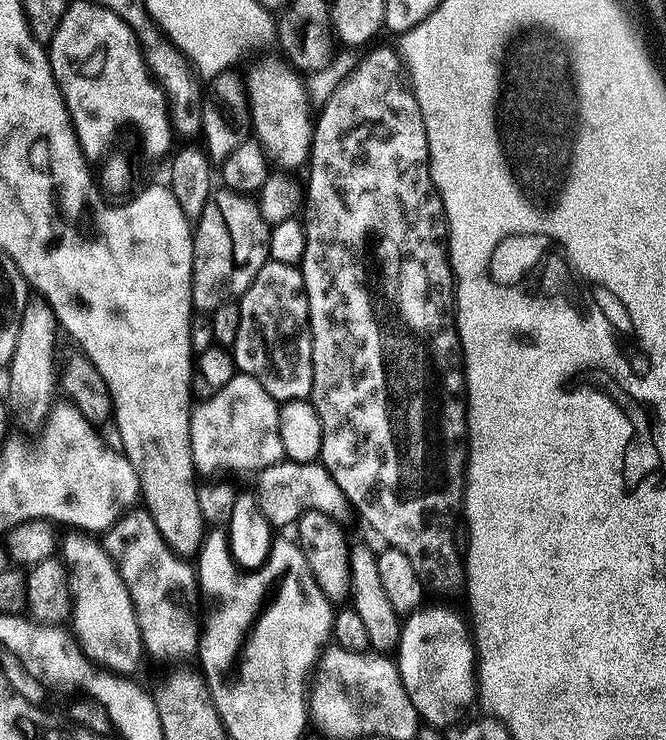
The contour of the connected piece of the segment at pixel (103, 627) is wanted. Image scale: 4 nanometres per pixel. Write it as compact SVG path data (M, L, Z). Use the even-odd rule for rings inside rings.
M72 530L69 536L62 540L62 559L68 570L68 584L72 587L72 614L70 628L84 655L99 667L117 674L132 674L132 671L140 664L140 656L145 655L144 643L140 640L140 627L136 621L136 611L132 605L130 594L120 577L120 569L116 561L111 560L104 551L103 543L96 544L91 535L81 534Z

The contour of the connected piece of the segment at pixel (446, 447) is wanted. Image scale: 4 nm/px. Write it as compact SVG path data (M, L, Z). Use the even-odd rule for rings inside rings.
M380 48L377 52L372 52L348 77L345 78L344 84L340 84L328 96L328 101L324 104L324 109L320 112L320 117L316 116L312 130L312 150L310 153L310 163L307 165L308 184L306 182L306 211L302 216L304 233L306 234L306 250L302 261L302 271L304 274L304 293L308 296L308 328L312 331L312 395L310 402L315 406L316 413L322 426L322 446L320 447L320 460L326 471L328 471L333 480L339 483L340 489L344 492L348 503L356 500L355 507L360 504L364 508L363 514L359 519L366 525L372 520L372 484L376 488L384 489L384 496L400 496L404 492L404 500L416 500L416 508L420 508L420 496L424 492L444 492L444 508L456 500L456 496L464 499L464 482L466 479L466 465L468 463L468 417L466 415L466 385L464 383L464 358L460 350L460 335L456 332L456 290L454 287L454 277L452 274L452 262L448 259L448 219L442 206L442 198L432 181L432 171L428 165L428 143L426 142L426 122L422 122L422 112L418 110L416 99L413 98L411 91L407 87L400 85L399 76L402 76L402 61L395 51L388 48Z

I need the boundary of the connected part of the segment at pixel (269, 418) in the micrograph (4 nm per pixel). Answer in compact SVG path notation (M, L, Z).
M238 374L218 390L209 400L200 400L191 409L190 442L192 443L192 463L197 473L212 476L215 472L253 472L259 474L264 469L281 463L285 459L280 437L280 409L278 402L258 382L249 376Z

